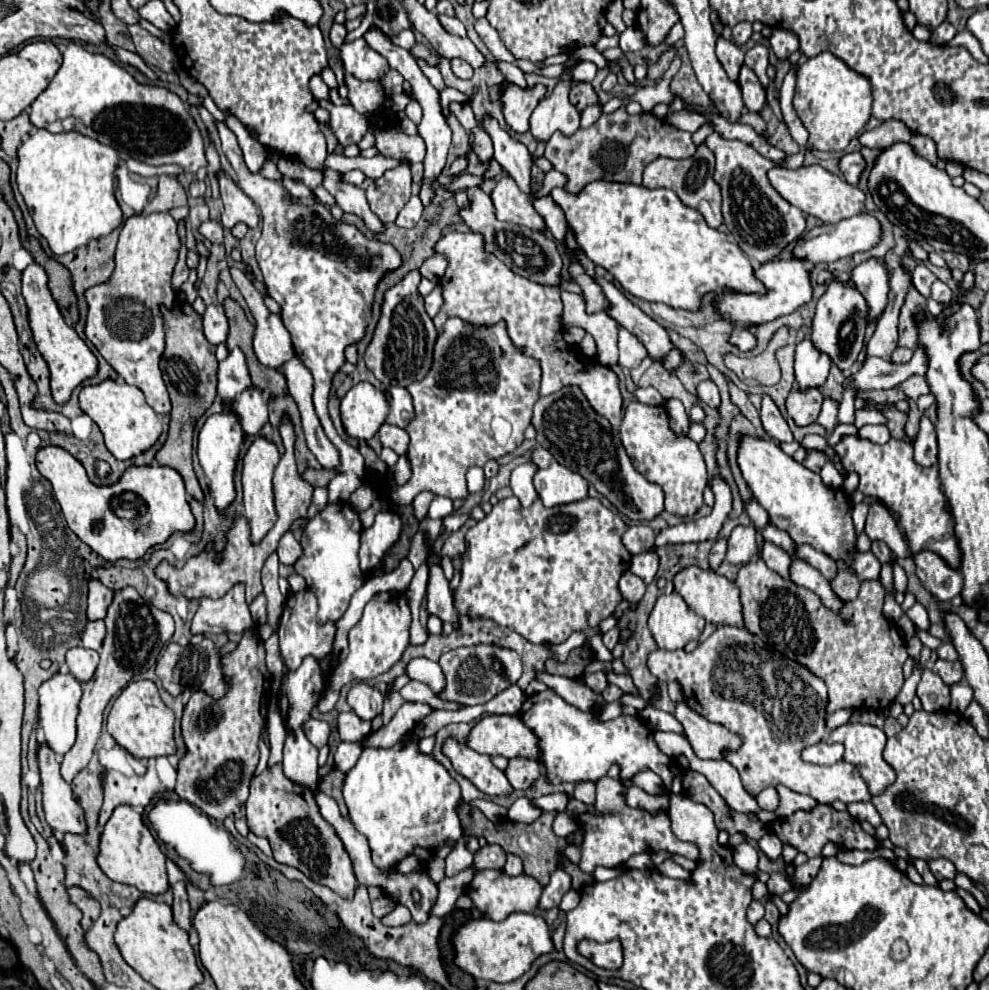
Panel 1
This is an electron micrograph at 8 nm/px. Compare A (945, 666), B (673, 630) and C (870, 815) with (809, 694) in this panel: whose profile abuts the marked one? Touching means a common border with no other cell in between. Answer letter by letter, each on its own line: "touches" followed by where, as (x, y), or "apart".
A: apart
B: touches (669, 649)
C: touches (859, 801)

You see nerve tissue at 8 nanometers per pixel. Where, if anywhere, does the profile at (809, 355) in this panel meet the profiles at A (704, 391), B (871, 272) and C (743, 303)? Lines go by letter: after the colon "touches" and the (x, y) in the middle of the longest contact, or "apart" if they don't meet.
A: apart
B: apart
C: apart

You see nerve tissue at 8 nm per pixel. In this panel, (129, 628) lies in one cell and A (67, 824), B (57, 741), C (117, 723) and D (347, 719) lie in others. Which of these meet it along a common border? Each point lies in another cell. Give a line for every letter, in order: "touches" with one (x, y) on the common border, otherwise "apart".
A: touches (60, 773)
B: touches (76, 723)
C: touches (124, 688)
D: apart

